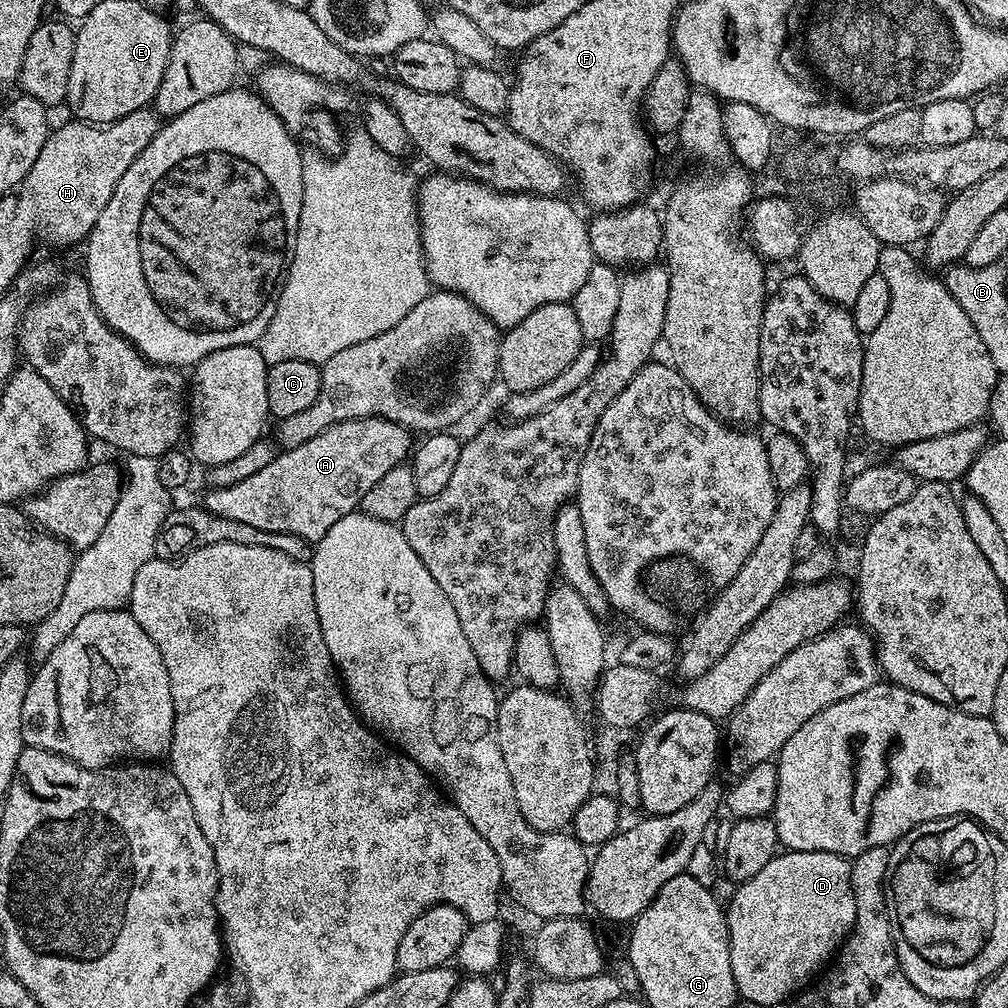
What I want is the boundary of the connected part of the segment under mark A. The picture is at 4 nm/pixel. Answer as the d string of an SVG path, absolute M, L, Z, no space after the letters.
M377 416L338 422L322 430L318 438L310 438L310 442L302 442L302 446L281 451L274 462L270 462L270 466L246 478L246 482L237 482L235 486L225 488L208 488L202 504L209 512L224 518L234 518L236 522L246 522L249 526L258 526L258 530L294 534L303 540L315 542L322 539L326 530L330 530L330 526L338 522L338 518L346 518L346 514L357 511L366 490L370 490L370 486L374 486L378 478L394 470L394 466L405 463L413 448L413 433L398 422L390 422Z

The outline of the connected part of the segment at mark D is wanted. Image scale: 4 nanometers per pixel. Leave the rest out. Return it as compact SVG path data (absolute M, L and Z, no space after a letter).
M784 850L766 862L766 866L762 866L754 878L743 881L737 887L740 889L726 904L726 915L730 966L734 970L739 999L758 1002L762 1006L779 1005L780 1001L789 999L801 986L807 985L835 957L854 926L851 873L851 863L838 854Z

